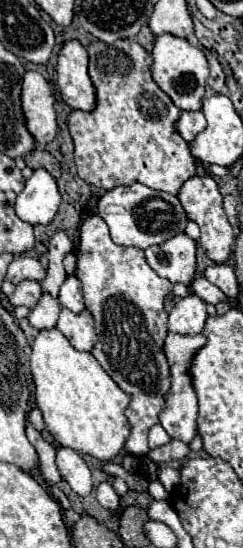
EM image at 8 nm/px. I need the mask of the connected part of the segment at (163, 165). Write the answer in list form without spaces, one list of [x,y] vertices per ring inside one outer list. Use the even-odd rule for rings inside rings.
[[[117,39],[107,45],[103,41],[93,41],[89,47],[89,77],[95,87],[95,109],[81,111],[73,109],[69,113],[69,133],[75,143],[75,165],[77,173],[89,185],[99,189],[113,189],[117,185],[143,183],[151,189],[179,195],[181,185],[197,173],[199,159],[193,157],[189,145],[177,135],[177,119],[181,111],[173,105],[169,95],[157,87],[151,77],[151,55],[133,39]]]

